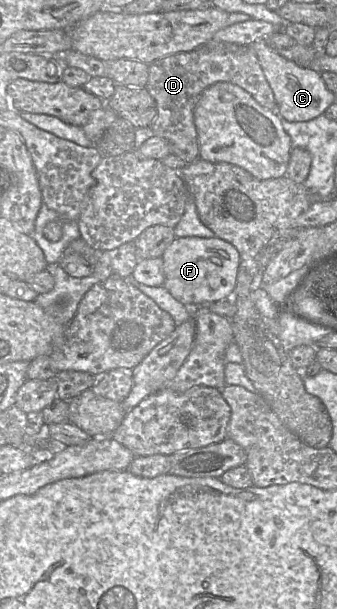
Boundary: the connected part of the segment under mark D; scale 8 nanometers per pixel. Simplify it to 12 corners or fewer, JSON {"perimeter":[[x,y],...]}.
{"perimeter":[[251,46],[201,47],[149,65],[149,127],[186,165],[199,158],[194,108],[218,82],[263,108],[274,94]]}

